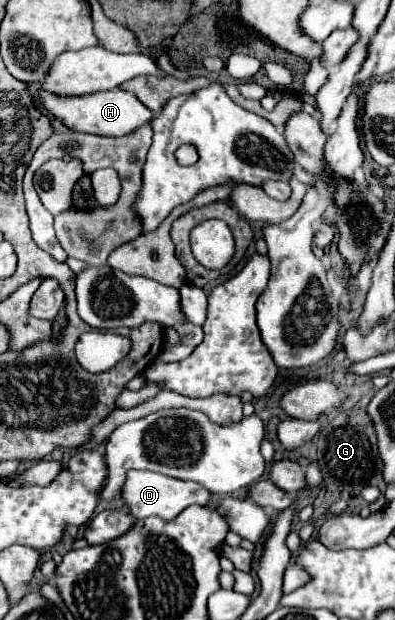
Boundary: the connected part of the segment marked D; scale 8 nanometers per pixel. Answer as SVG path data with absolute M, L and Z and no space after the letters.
M129 470L125 484L121 486L121 500L123 504L131 510L135 518L149 518L149 516L159 516L163 520L173 520L183 508L191 504L209 504L209 492L203 490L203 486L195 482L183 482L175 480L157 472L147 472L147 470Z

